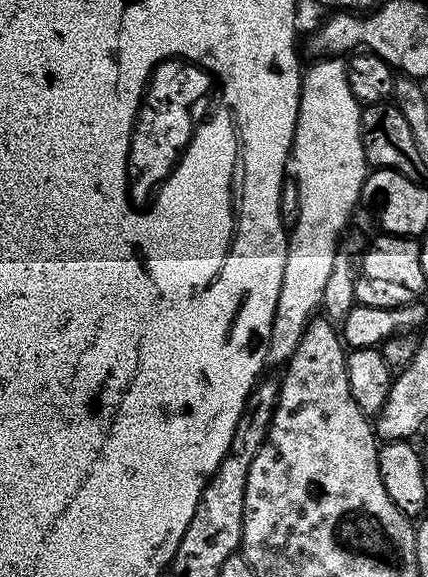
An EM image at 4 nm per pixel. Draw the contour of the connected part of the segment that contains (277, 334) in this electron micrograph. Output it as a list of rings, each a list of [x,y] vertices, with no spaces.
[[[323,58],[318,62],[320,64],[315,64],[308,72],[306,69],[302,73],[303,89],[299,95],[299,117],[295,127],[295,141],[291,143],[289,168],[299,187],[299,221],[295,228],[290,229],[287,241],[281,294],[277,298],[271,342],[267,349],[267,364],[271,366],[286,365],[293,350],[297,350],[297,342],[301,342],[307,323],[320,311],[325,294],[325,282],[333,270],[333,258],[345,232],[343,227],[346,226],[355,204],[360,203],[359,191],[363,188],[363,180],[369,171],[365,150],[361,146],[361,106],[357,98],[353,98],[353,90],[349,90],[344,61],[339,58]]]

